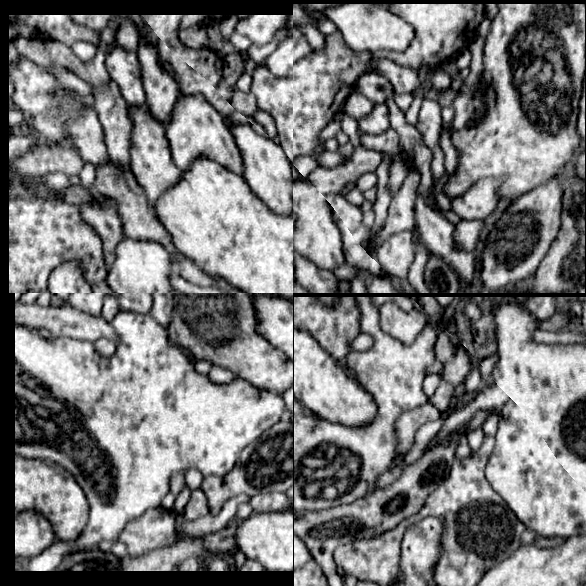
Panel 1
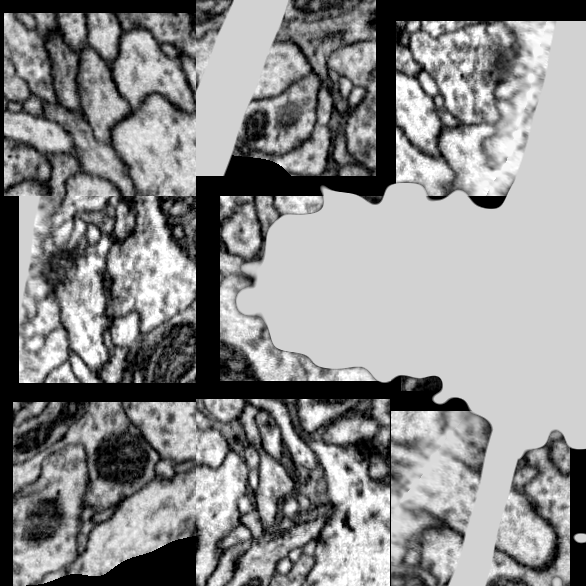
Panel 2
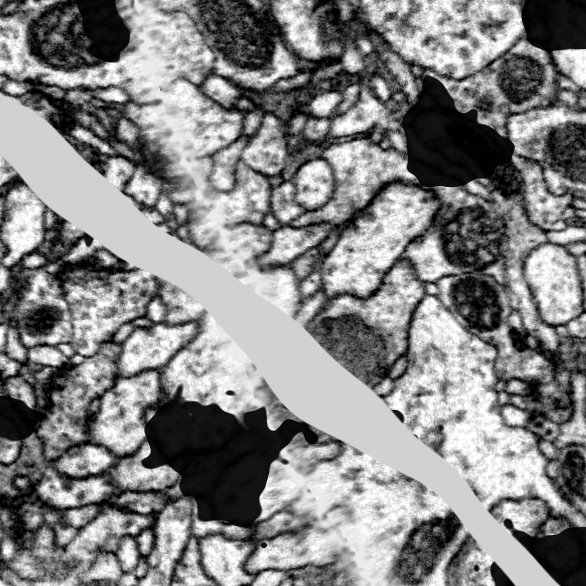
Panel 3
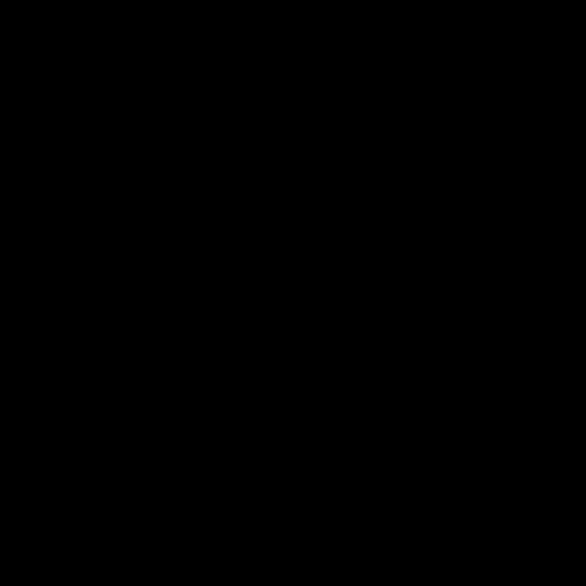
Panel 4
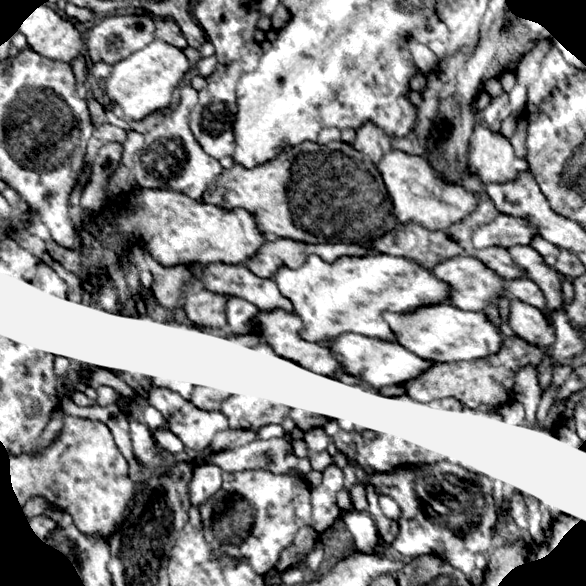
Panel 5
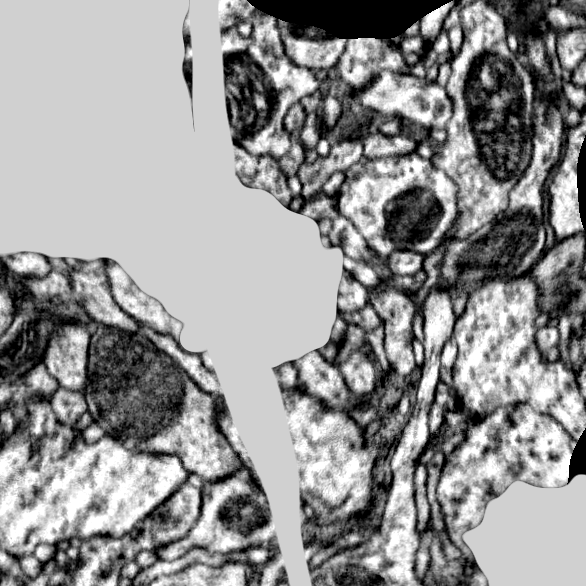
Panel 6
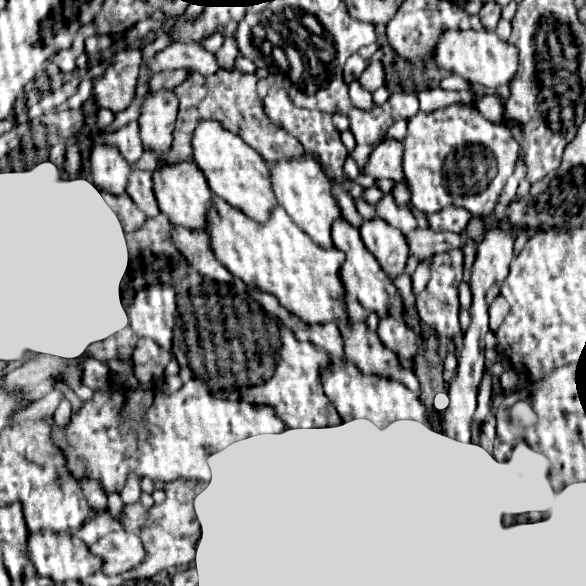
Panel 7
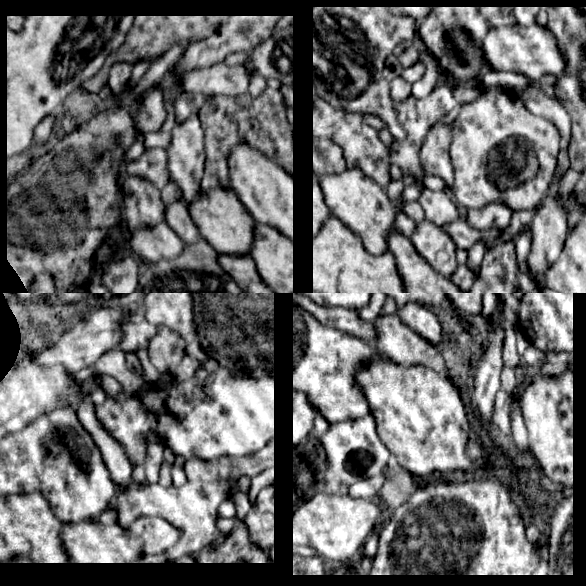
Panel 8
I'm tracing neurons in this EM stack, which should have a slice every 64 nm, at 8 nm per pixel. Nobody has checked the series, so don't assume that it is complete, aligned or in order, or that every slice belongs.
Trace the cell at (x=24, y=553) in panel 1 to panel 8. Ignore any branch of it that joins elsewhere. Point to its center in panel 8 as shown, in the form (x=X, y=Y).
(x=111, y=548)

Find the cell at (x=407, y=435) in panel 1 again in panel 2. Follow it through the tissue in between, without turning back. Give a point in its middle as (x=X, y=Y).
(x=241, y=534)

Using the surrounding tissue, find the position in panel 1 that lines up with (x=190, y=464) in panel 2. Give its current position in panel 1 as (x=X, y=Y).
(x=558, y=538)

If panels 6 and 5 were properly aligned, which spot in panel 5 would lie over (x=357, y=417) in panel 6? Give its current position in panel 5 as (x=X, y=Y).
(x=170, y=271)

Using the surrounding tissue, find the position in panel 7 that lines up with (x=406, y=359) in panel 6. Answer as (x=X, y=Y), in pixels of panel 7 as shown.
(x=447, y=318)

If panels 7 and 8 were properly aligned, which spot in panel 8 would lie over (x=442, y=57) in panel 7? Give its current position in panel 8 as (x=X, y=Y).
(x=478, y=53)

